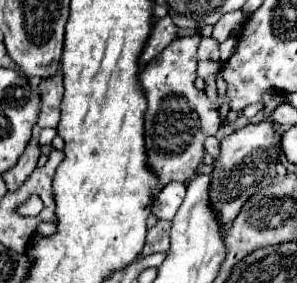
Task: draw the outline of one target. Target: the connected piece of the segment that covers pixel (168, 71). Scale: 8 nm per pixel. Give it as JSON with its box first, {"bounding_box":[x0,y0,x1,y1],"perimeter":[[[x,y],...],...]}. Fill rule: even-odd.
{"bounding_box":[140,36,222,188],"perimeter":[[[200,36],[174,38],[156,58],[152,58],[140,72],[140,84],[146,90],[146,150],[148,162],[160,178],[160,188],[168,182],[190,182],[198,168],[204,166],[204,140],[216,136],[222,120],[202,90],[194,86],[196,80],[196,50]]]}

